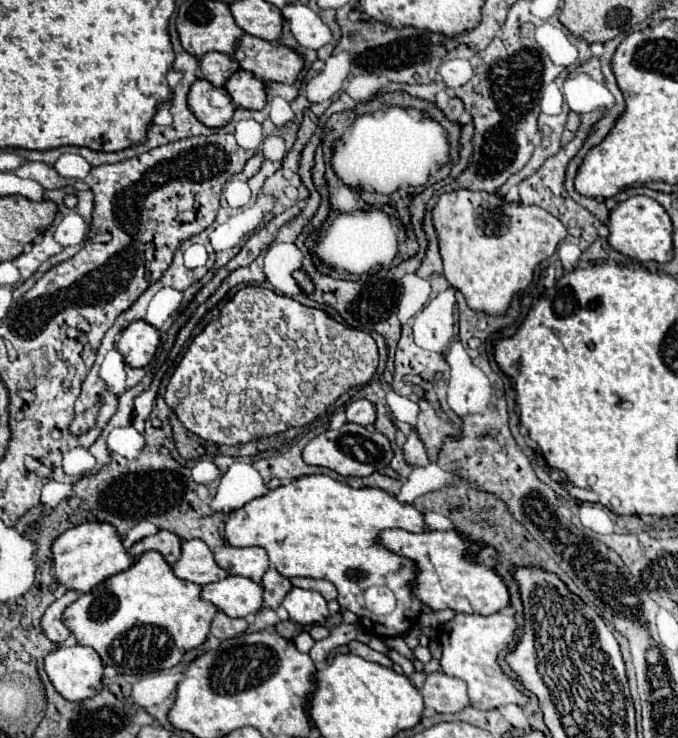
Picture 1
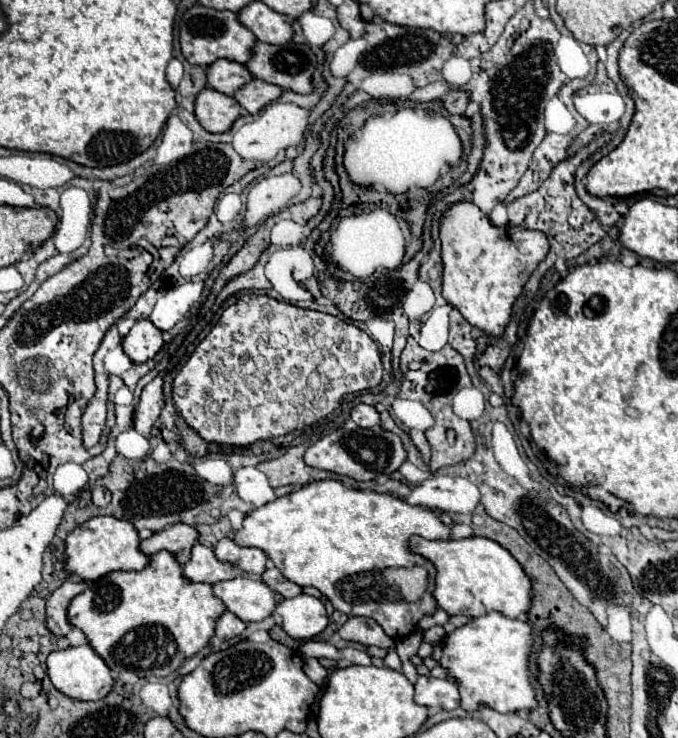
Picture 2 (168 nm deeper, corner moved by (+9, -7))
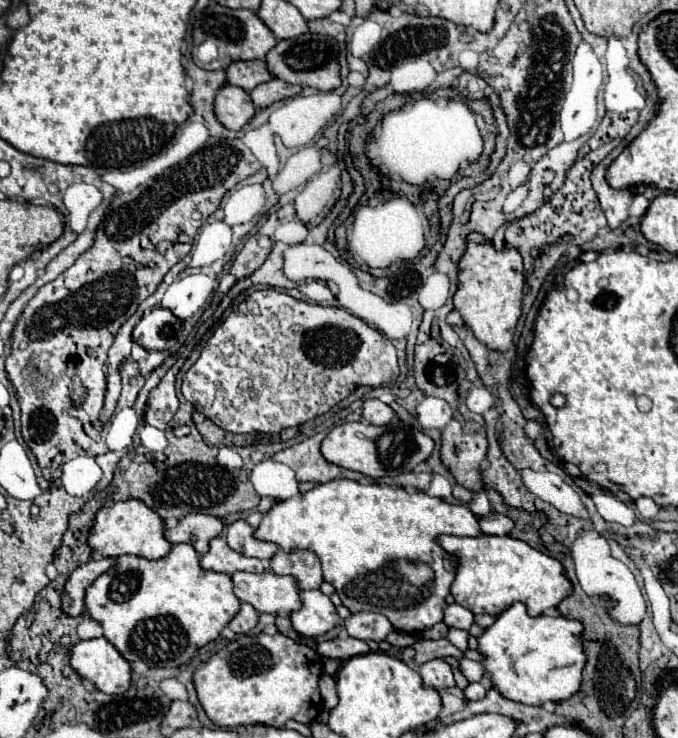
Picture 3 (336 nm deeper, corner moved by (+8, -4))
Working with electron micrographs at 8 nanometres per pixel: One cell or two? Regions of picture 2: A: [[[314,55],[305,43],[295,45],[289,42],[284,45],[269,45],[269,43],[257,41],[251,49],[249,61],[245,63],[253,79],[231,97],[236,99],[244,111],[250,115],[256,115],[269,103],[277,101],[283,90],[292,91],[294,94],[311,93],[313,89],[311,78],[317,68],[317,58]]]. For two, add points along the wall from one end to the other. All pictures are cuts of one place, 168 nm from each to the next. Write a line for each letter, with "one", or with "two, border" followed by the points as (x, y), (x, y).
A: two, border (253, 78), (259, 78), (276, 84), (283, 89)

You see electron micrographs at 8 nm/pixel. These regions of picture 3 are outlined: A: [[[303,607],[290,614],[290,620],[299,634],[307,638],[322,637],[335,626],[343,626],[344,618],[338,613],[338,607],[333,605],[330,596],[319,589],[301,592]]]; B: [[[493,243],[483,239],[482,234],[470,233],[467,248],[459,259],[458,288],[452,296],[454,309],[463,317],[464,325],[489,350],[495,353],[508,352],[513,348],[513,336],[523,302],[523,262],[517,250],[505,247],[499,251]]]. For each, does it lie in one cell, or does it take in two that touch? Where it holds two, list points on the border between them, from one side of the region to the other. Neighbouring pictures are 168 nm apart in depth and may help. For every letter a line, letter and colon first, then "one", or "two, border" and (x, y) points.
A: one
B: one

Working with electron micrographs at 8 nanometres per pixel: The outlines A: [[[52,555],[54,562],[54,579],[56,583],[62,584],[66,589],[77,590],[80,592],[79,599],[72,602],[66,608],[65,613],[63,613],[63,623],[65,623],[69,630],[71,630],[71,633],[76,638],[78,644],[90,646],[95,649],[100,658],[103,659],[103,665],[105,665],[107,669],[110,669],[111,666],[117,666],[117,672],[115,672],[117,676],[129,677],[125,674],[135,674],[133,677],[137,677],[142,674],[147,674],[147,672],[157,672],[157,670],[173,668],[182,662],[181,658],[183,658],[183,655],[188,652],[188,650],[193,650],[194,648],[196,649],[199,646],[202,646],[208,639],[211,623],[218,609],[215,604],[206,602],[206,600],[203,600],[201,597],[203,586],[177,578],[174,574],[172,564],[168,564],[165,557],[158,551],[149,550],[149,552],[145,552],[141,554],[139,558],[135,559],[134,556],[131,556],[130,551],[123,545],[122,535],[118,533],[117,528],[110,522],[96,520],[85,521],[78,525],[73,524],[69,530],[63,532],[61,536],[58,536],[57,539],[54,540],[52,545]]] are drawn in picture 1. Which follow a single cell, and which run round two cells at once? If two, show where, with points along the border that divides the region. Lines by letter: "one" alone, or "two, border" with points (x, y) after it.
A: two, border (135, 559), (126, 569), (113, 573), (103, 579), (93, 589), (80, 593)

